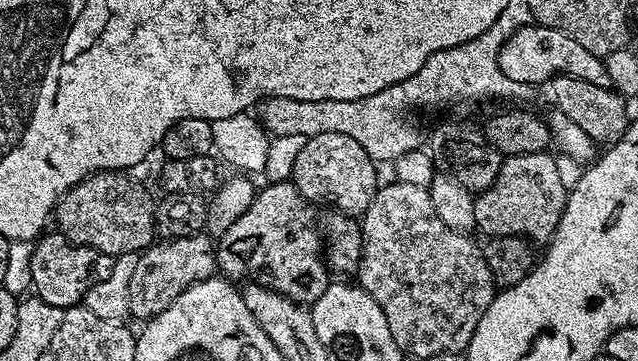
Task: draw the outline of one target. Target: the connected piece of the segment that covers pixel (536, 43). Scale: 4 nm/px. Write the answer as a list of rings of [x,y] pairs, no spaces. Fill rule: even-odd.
[[[538,23],[523,26],[510,35],[500,49],[499,65],[509,79],[534,87],[542,87],[554,77],[572,77],[585,83],[593,83],[593,87],[611,88],[604,58],[593,55],[593,51],[585,51],[585,47],[577,43],[577,39],[569,39],[569,35]]]

